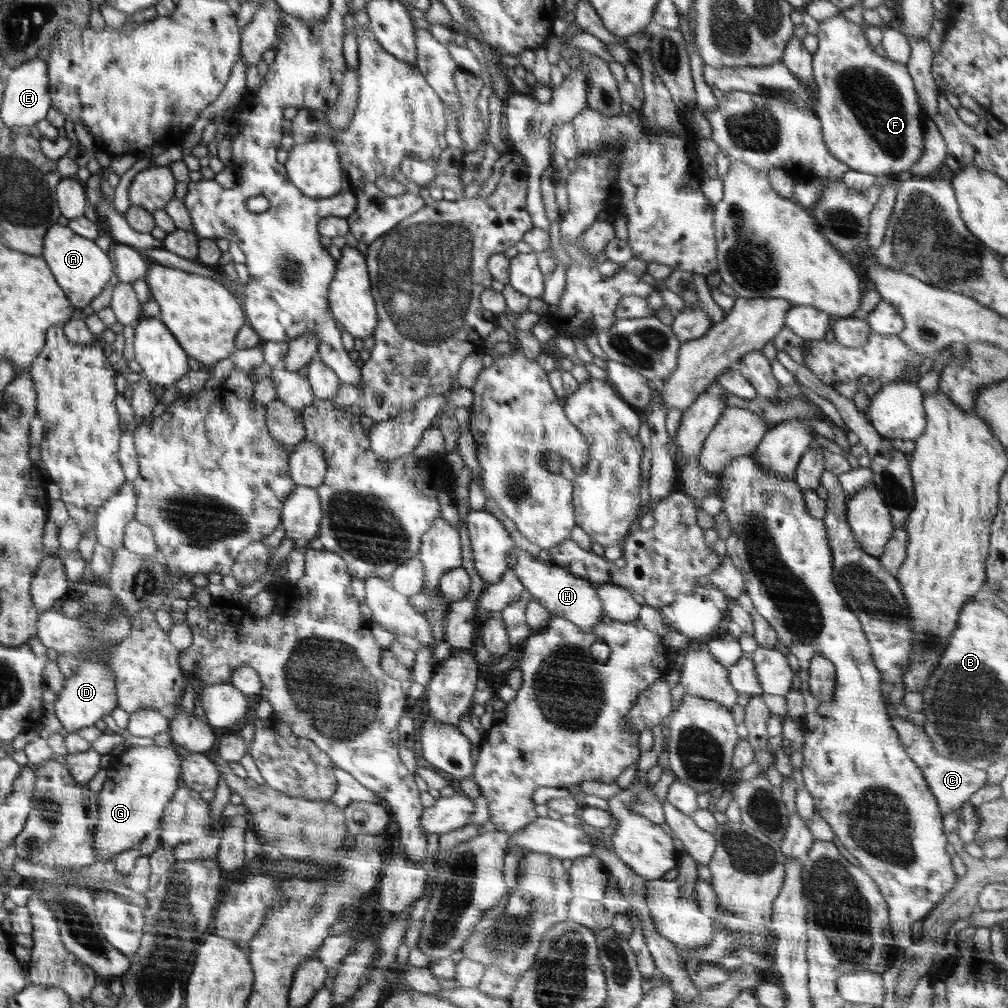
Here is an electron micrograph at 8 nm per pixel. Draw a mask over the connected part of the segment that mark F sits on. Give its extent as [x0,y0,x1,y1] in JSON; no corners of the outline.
[812,15,925,179]

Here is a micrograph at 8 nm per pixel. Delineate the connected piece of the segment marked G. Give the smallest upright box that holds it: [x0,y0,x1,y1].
[94,745,181,863]

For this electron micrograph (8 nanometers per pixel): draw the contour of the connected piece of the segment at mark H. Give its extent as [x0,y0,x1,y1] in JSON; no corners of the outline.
[507,546,606,631]

